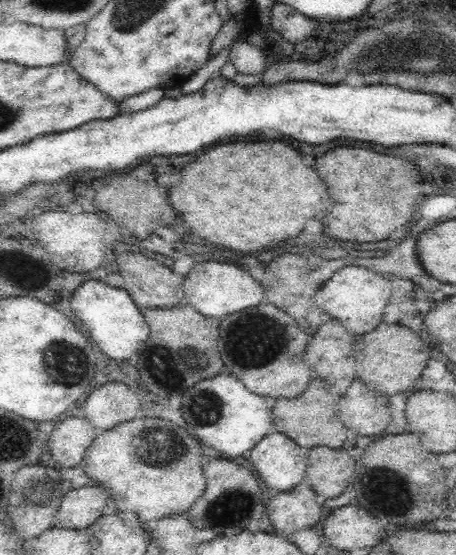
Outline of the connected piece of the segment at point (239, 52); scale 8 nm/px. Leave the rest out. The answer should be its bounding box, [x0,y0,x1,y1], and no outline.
[229,40,266,75]

